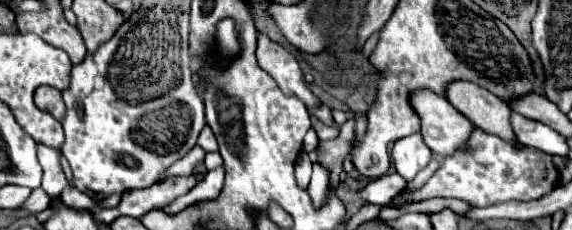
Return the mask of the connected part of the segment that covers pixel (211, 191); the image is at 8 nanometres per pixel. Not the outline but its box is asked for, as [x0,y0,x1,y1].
[183,167,225,209]

